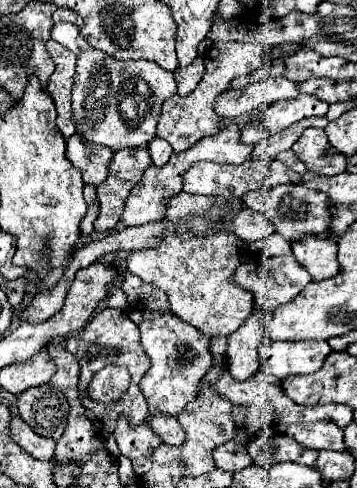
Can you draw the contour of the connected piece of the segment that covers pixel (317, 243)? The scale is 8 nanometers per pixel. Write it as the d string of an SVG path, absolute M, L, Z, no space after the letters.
M301 236L291 244L297 262L311 274L313 280L327 280L339 274L335 256L335 240L331 236Z

